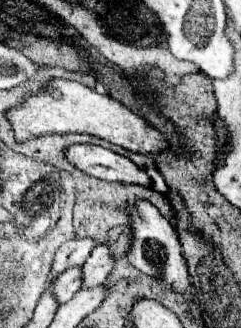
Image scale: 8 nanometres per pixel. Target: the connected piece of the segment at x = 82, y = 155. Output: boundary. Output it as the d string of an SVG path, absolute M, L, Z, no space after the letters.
M72 145L66 149L66 157L86 175L104 179L104 181L120 181L120 183L136 183L144 187L152 187L152 177L134 165L128 157L122 157L110 149L96 145Z

